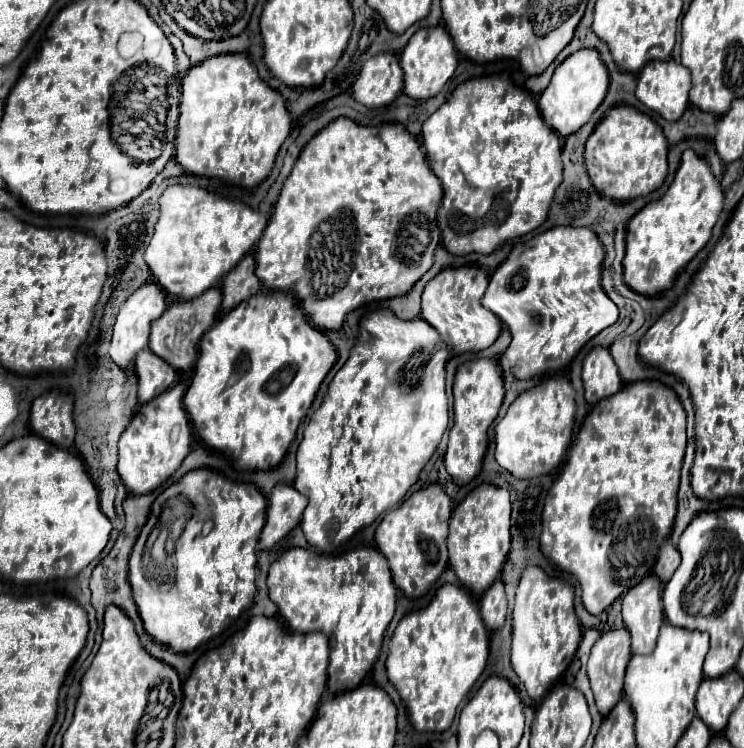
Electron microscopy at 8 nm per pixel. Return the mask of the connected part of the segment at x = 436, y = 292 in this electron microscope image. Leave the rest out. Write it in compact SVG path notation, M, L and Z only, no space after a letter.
M476 266L444 268L432 278L422 294L422 318L432 324L442 342L446 342L452 356L464 352L480 352L492 346L502 330L500 320L480 304L480 298L488 286L488 274Z

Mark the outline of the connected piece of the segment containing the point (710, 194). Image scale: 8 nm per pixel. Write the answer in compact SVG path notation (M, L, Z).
M686 150L680 162L680 168L668 188L668 192L656 200L646 204L630 222L628 222L628 234L626 234L626 256L622 260L624 268L624 284L642 296L654 296L658 292L664 292L672 288L676 276L682 272L682 268L706 246L706 242L712 236L712 228L722 212L724 206L724 194L720 188L720 182L714 178L708 162L700 158L696 152Z

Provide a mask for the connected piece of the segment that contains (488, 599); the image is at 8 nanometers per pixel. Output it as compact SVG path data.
M498 580L494 582L494 586L490 586L490 590L486 590L486 594L480 600L480 616L488 630L498 630L504 626L506 608L508 602L504 594L504 584L502 580Z

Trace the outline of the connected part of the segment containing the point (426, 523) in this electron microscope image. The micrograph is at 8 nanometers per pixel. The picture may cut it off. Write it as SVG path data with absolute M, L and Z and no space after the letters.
M434 484L422 492L414 492L402 506L390 510L376 528L376 546L386 556L394 584L408 596L420 598L440 578L448 566L448 520L452 514L452 502L444 490Z

